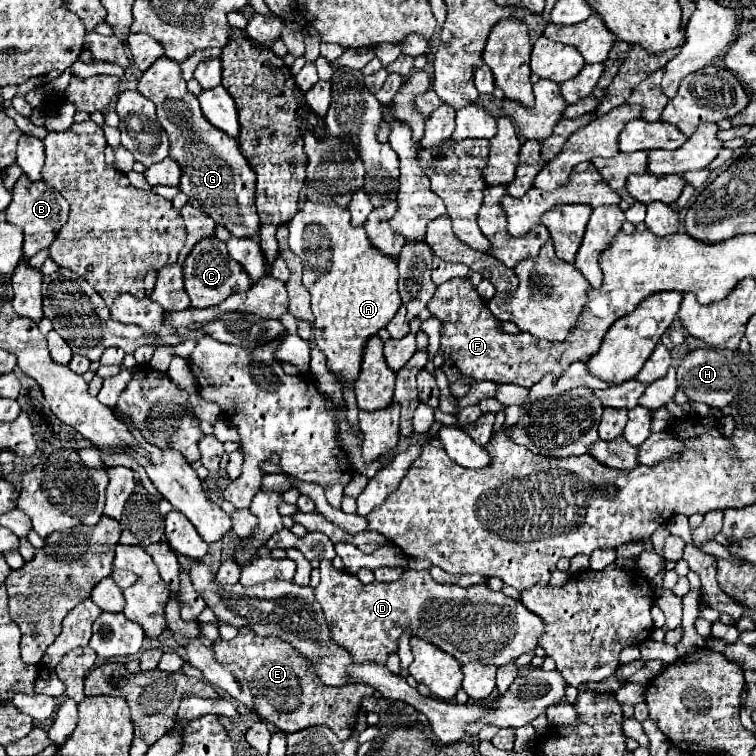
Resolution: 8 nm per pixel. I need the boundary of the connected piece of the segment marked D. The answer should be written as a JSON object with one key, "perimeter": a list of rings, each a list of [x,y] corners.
{"perimeter":[[[325,559],[321,561],[319,571],[321,571],[321,581],[315,587],[315,597],[323,607],[333,639],[337,639],[341,647],[347,647],[347,651],[353,653],[353,659],[357,661],[385,663],[387,655],[397,651],[399,635],[403,633],[405,627],[409,627],[421,639],[427,639],[429,643],[443,649],[445,653],[453,655],[461,665],[479,661],[479,663],[493,663],[501,667],[523,653],[531,653],[537,647],[539,637],[545,633],[545,623],[539,619],[539,615],[531,613],[521,601],[509,599],[503,593],[495,593],[485,585],[473,585],[473,587],[441,585],[433,581],[429,571],[413,571],[413,569],[407,569],[403,577],[393,583],[373,581],[369,585],[363,585],[355,575],[333,569],[333,565]]]}

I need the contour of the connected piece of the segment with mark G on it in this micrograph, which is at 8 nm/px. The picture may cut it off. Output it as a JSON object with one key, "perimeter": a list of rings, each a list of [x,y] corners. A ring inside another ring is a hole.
{"perimeter":[[[167,57],[157,59],[157,63],[143,73],[137,89],[157,107],[157,121],[171,143],[169,157],[181,165],[179,189],[189,197],[189,203],[213,217],[215,223],[225,225],[229,233],[237,237],[257,235],[259,215],[255,211],[255,173],[241,155],[237,139],[205,119],[197,97],[187,91],[179,63]]]}

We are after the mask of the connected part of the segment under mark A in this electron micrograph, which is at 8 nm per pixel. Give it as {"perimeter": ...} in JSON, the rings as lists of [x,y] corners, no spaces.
{"perimeter":[[[303,201],[299,213],[289,221],[289,247],[303,261],[303,285],[311,293],[311,309],[315,313],[313,339],[315,345],[327,355],[327,365],[333,373],[353,383],[359,373],[361,353],[365,339],[375,335],[381,327],[393,319],[401,305],[397,291],[397,261],[377,249],[363,229],[363,225],[353,225],[349,219],[349,209],[337,203],[317,203]]]}

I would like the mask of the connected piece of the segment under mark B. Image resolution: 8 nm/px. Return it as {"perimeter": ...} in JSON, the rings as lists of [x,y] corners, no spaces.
{"perimeter":[[[21,175],[13,187],[13,201],[5,209],[5,213],[7,213],[9,223],[19,225],[23,229],[23,235],[25,235],[23,255],[33,257],[37,251],[49,249],[51,241],[55,239],[57,231],[61,229],[61,225],[65,223],[65,219],[69,215],[69,203],[63,199],[63,195],[59,191],[55,191],[47,183],[43,183],[43,179],[31,183],[27,175]]]}

